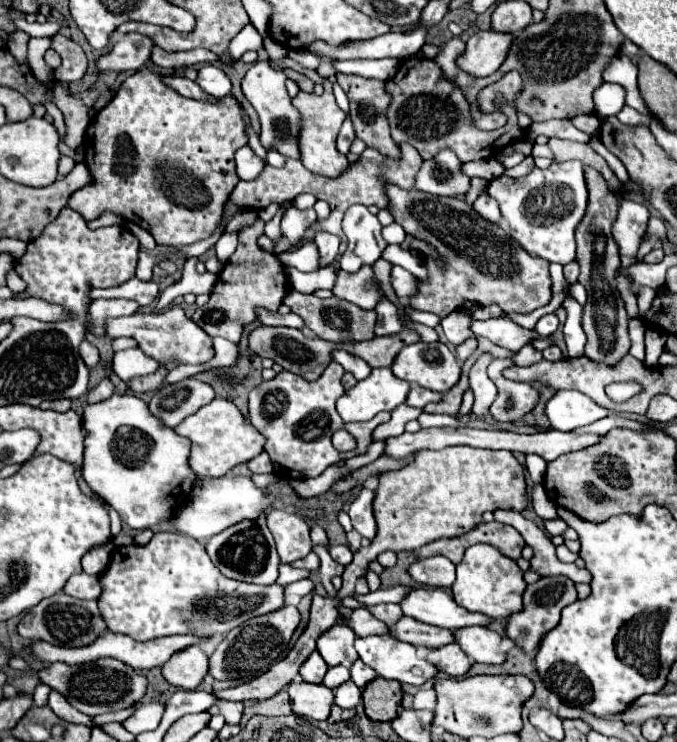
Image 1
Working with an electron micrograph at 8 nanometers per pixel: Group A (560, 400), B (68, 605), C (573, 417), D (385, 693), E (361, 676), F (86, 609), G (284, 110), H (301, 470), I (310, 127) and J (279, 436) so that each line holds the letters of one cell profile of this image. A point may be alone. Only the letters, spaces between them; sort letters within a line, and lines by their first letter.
A C
B F
D
E
G
H J
I

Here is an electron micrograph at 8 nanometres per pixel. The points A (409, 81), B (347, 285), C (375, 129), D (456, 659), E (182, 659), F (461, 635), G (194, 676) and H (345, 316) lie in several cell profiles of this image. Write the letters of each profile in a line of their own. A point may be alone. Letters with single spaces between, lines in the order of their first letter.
A
B
C
D
E G
F
H

